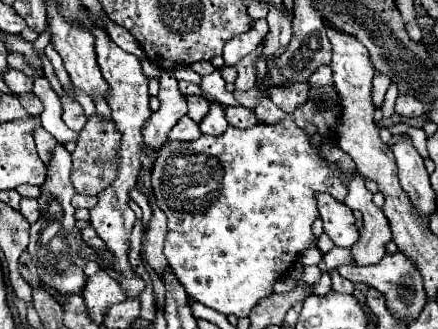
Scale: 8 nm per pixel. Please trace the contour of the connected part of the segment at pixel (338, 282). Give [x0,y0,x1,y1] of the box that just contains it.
[329,269,355,295]

